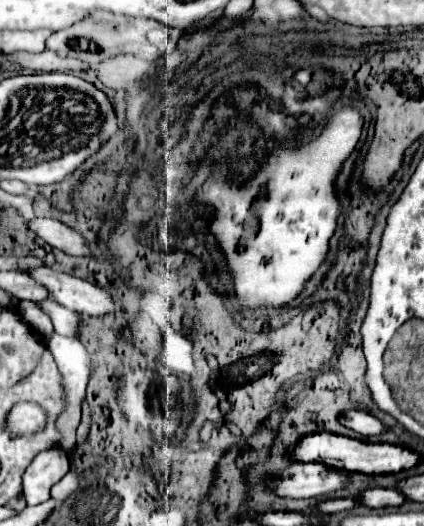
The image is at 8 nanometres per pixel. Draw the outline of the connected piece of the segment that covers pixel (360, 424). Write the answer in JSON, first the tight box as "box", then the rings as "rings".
{"box":[341,410,387,438],"rings":[[[349,410],[349,412],[345,412],[341,416],[341,422],[343,422],[343,426],[351,428],[353,432],[357,432],[357,434],[361,434],[365,438],[379,436],[379,434],[383,434],[387,430],[385,424],[379,418],[375,418],[373,414],[365,412],[365,410]]]}

